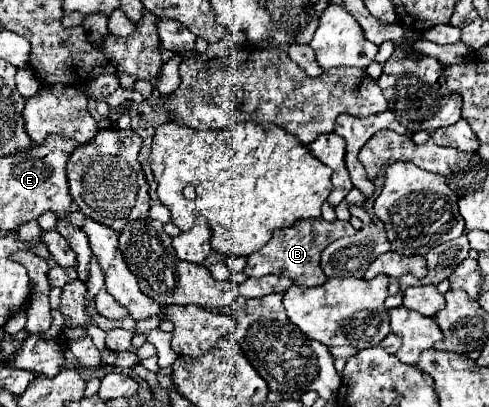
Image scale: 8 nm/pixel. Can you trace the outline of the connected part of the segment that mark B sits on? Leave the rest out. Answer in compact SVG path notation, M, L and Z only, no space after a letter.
M322 218L300 220L290 228L278 230L262 250L250 254L244 272L246 276L252 276L252 278L260 278L266 274L278 274L278 276L286 276L294 280L298 286L320 286L328 280L320 268L322 250L334 240L342 238L344 234L354 234L354 232L356 228L350 222L342 222L342 220L334 220L334 222L326 222Z

